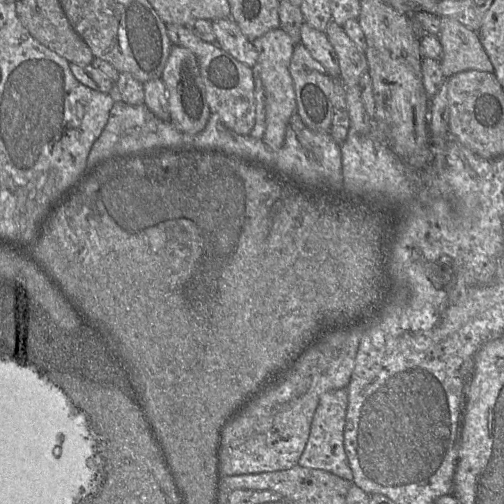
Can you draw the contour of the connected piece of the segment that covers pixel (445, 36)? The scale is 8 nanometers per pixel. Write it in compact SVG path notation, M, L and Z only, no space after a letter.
M440 16L440 26L438 38L443 48L440 64L444 79L467 70L494 72L477 32L447 16Z

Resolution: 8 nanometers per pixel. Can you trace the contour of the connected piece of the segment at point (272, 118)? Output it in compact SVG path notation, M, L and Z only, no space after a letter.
M282 28L271 30L252 43L258 52L259 75L266 97L266 129L263 141L272 150L278 150L284 144L291 117L297 113L296 92L290 73L290 63L297 44Z

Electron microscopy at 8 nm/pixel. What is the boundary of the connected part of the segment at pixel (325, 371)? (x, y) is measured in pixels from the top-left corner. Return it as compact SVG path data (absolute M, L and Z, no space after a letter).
M362 322L327 329L282 375L280 375L281 370L273 376L279 376L275 383L263 387L229 418L220 436L220 474L233 476L267 473L288 470L299 465L298 462L308 442L312 421L321 396L326 392L348 387L363 332Z

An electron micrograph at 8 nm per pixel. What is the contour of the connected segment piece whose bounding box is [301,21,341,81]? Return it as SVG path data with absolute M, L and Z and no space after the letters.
M305 21L301 28L301 43L308 49L312 57L323 65L331 77L341 81L338 57L326 32L310 27Z

